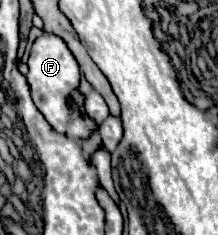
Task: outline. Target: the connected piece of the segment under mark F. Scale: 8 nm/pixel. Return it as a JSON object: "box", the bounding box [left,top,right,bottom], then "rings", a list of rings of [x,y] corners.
{"box":[28,34,96,138],"rings":[[[42,34],[34,40],[32,50],[30,50],[30,58],[28,58],[28,86],[30,86],[30,94],[32,100],[36,104],[36,108],[44,114],[44,118],[50,122],[50,126],[56,132],[68,134],[72,138],[86,138],[90,136],[90,132],[96,128],[96,124],[90,118],[82,118],[78,114],[78,106],[76,102],[68,102],[68,98],[76,92],[78,82],[80,82],[80,68],[78,62],[74,60],[72,52],[66,48],[66,42],[60,36],[54,34]]]}

